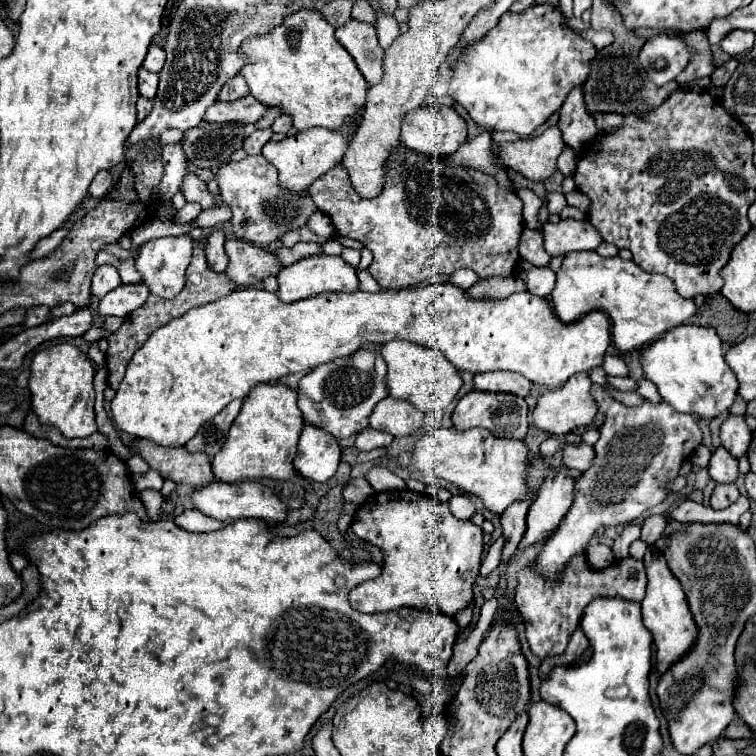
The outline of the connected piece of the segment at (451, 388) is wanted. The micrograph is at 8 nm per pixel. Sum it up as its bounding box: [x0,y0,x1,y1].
[382,340,462,412]

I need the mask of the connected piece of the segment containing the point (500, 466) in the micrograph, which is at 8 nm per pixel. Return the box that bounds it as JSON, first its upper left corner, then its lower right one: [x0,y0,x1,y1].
[414,428,532,514]

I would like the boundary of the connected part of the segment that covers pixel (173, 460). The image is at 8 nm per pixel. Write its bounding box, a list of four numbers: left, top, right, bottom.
[132,440,216,488]

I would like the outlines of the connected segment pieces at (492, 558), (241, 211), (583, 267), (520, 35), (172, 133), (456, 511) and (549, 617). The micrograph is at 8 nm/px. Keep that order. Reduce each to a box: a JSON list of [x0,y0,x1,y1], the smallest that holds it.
[[480,538,504,576],[216,156,316,244],[550,250,698,352],[448,4,596,138],[160,129,184,148],[448,494,476,520],[516,552,648,658]]

